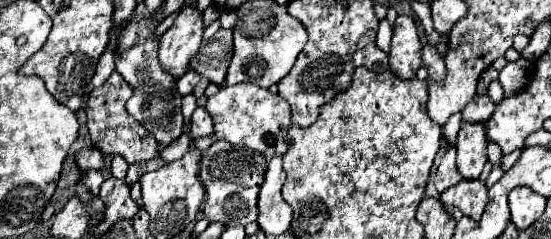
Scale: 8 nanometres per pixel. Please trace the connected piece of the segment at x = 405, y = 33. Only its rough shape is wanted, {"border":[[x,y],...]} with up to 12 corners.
{"border":[[398,16],[392,36],[390,70],[414,78],[420,40],[410,16]]}

